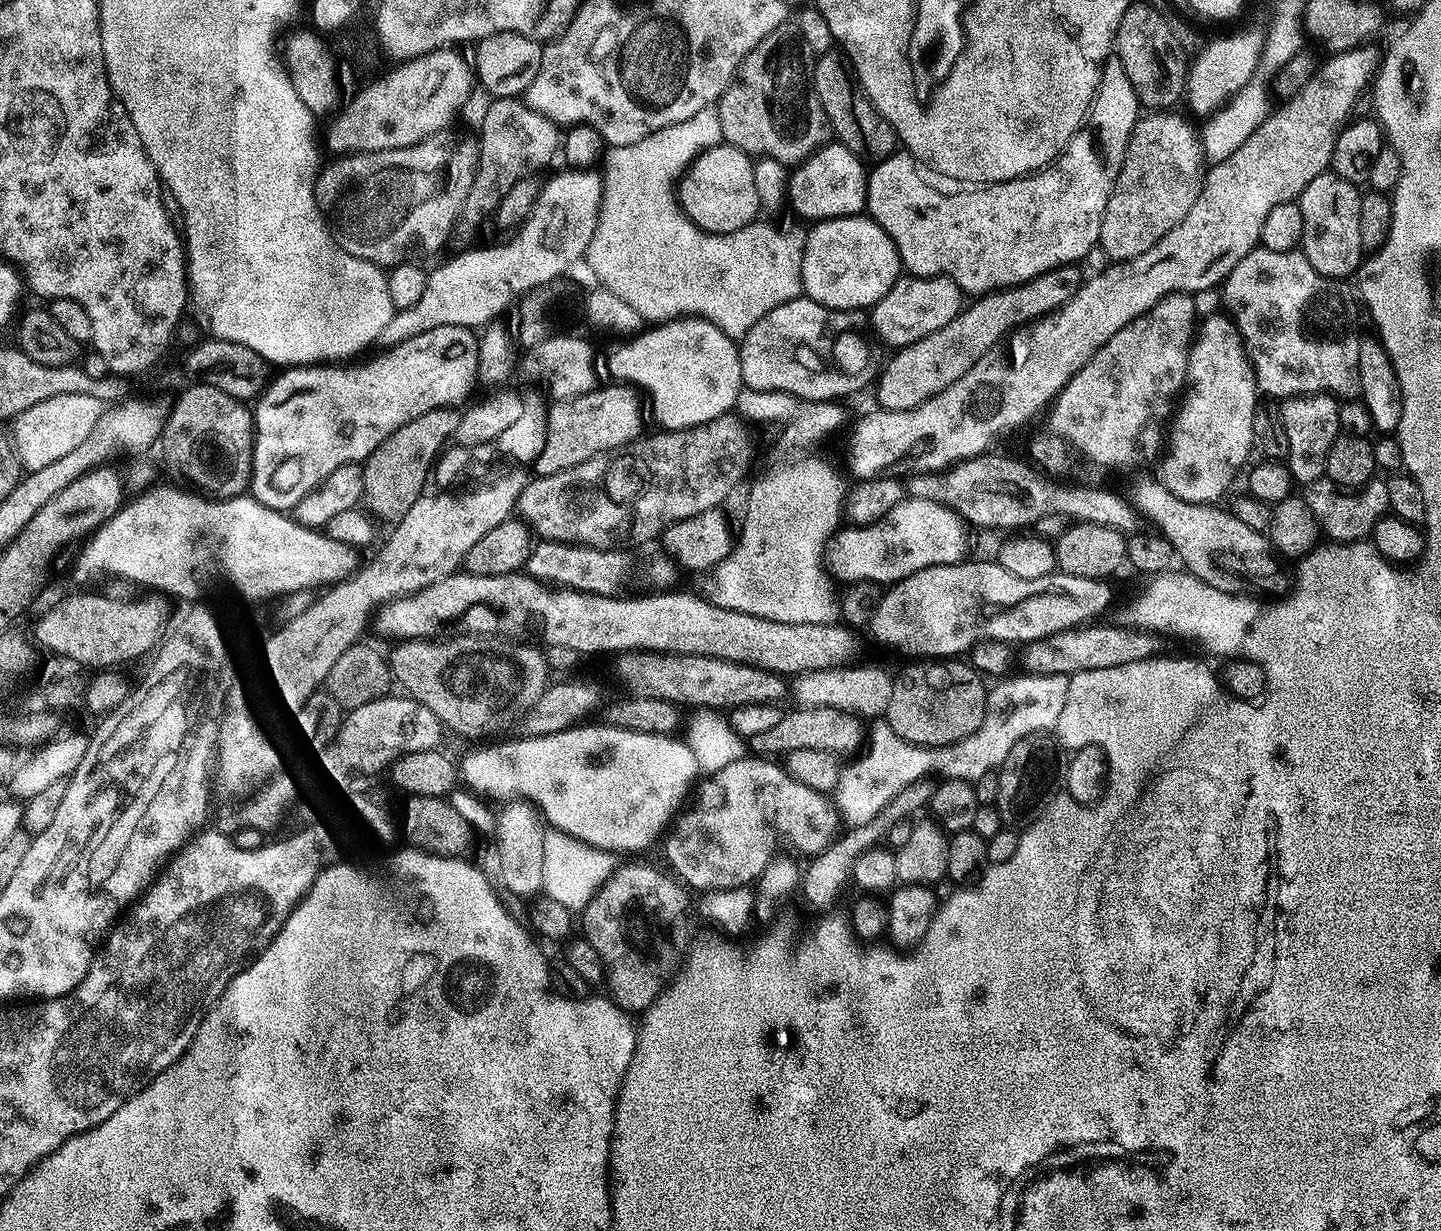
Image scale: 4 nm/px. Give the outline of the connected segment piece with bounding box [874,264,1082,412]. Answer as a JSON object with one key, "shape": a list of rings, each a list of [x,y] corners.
{"shape":[[[1064,264],[1024,284],[981,295],[973,299],[976,301],[973,304],[971,301],[950,323],[942,326],[942,330],[934,330],[934,334],[926,334],[926,338],[918,338],[918,342],[893,351],[892,361],[883,365],[874,385],[874,393],[880,399],[879,407],[889,412],[910,410],[922,406],[922,402],[934,398],[936,394],[942,394],[946,386],[958,382],[966,370],[973,368],[1009,334],[1051,316],[1070,302],[1082,285],[1082,275],[1078,269]]]}

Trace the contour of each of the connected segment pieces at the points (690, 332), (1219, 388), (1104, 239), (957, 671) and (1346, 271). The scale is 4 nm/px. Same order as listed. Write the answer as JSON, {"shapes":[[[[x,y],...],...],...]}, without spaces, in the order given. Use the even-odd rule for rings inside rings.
{"shapes":[[[[695,315],[666,320],[648,326],[641,336],[620,344],[608,356],[608,372],[611,379],[637,389],[648,391],[652,403],[652,416],[661,429],[682,432],[699,424],[709,424],[714,418],[727,416],[737,407],[745,387],[740,350],[737,341],[725,334],[712,320]]],[[[1227,315],[1208,316],[1205,320],[1203,317],[1188,359],[1186,391],[1179,401],[1178,413],[1171,421],[1170,431],[1166,436],[1166,455],[1159,461],[1161,464],[1158,480],[1166,490],[1170,490],[1170,494],[1190,504],[1212,506],[1220,502],[1227,494],[1228,487],[1235,482],[1240,467],[1242,472],[1249,463],[1248,455],[1254,452],[1254,418],[1258,411],[1256,396],[1258,397],[1256,375],[1251,362],[1248,361],[1240,331]]],[[[1160,110],[1155,114],[1141,115],[1136,121],[1136,129],[1132,131],[1132,138],[1126,162],[1118,174],[1118,182],[1110,194],[1110,202],[1106,206],[1106,214],[1102,218],[1099,247],[1112,262],[1127,262],[1146,254],[1150,246],[1154,246],[1166,234],[1174,230],[1190,214],[1190,206],[1198,202],[1200,187],[1204,184],[1205,169],[1200,164],[1205,163],[1202,151],[1201,137],[1192,130],[1180,116],[1175,116],[1175,111]]],[[[912,662],[908,669],[899,677],[893,679],[893,697],[890,699],[886,713],[887,727],[894,730],[899,738],[920,748],[947,748],[950,744],[957,744],[977,732],[988,716],[990,707],[990,692],[982,679],[981,673],[964,662],[932,662],[927,668],[927,663]]],[[[1331,170],[1318,174],[1318,178],[1302,190],[1298,201],[1302,210],[1302,251],[1318,274],[1344,282],[1347,276],[1355,277],[1359,273],[1366,256],[1362,246],[1362,222],[1358,222],[1361,195],[1357,185]]]]}

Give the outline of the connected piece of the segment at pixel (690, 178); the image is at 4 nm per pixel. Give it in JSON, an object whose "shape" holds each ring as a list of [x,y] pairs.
{"shape":[[[721,142],[700,153],[687,172],[678,181],[678,199],[681,210],[703,232],[730,234],[753,223],[762,209],[758,186],[754,186],[754,160],[749,153],[732,144]]]}

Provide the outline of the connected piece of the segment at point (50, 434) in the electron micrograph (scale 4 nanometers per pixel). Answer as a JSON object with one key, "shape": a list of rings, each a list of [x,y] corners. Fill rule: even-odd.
{"shape":[[[62,394],[58,398],[38,402],[38,406],[15,417],[14,437],[24,468],[28,472],[38,471],[81,447],[96,424],[98,417],[96,408],[98,402],[94,398],[78,394]]]}

